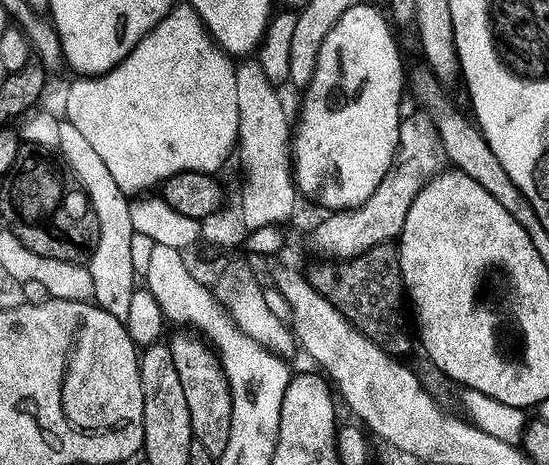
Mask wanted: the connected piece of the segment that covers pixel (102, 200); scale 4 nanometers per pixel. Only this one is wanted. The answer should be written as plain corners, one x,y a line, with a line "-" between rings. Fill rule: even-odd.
59,121
58,151
68,165
72,175
77,176
80,187
86,192
98,220
98,242
95,245
87,267
93,276
94,302
103,310
124,322
128,318
130,299
137,288
137,275
133,270
131,238
135,234
131,221
130,199
110,175
101,156
94,151
92,144
71,121
-
62,152
62,153
61,153

